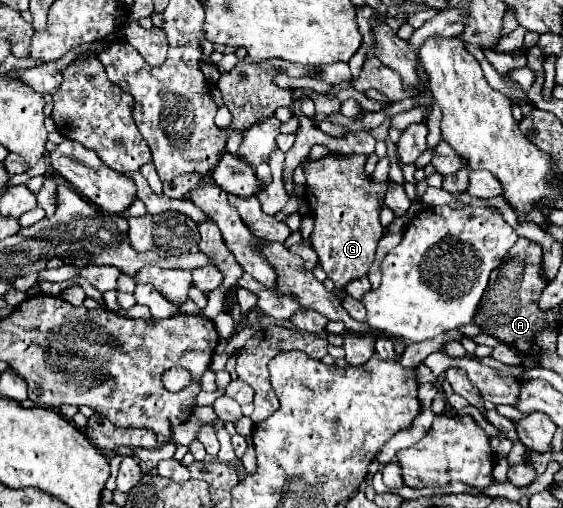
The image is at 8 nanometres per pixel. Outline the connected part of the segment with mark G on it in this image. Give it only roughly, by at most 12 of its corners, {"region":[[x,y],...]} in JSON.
{"region":[[364,154],[302,164],[310,240],[338,290],[368,272],[388,182]]}

